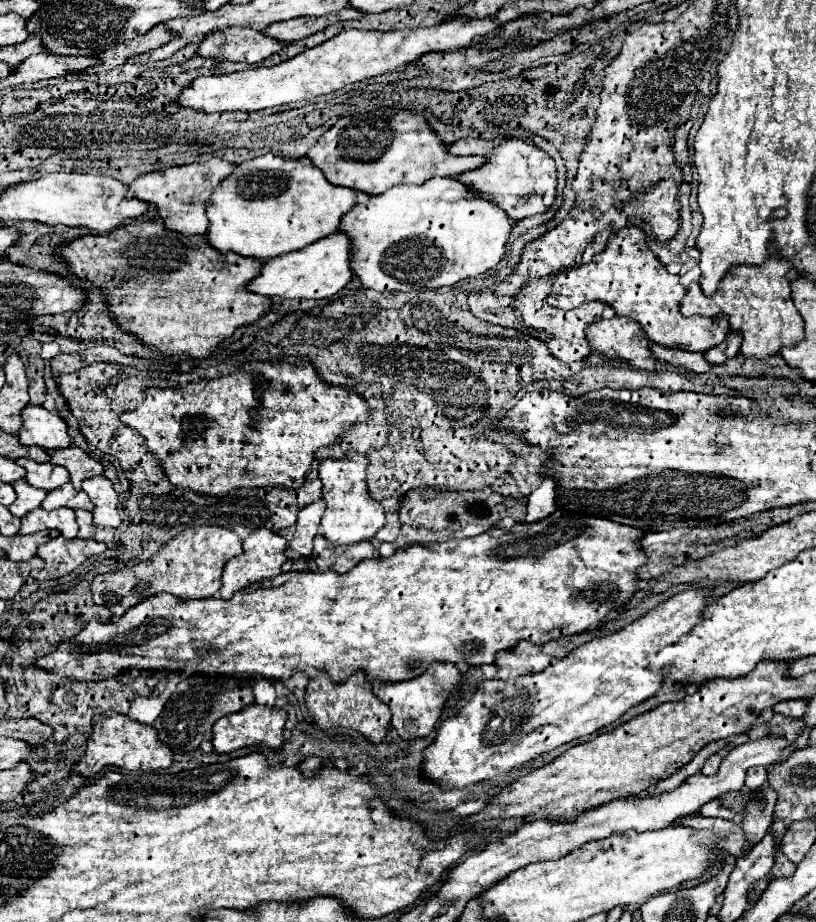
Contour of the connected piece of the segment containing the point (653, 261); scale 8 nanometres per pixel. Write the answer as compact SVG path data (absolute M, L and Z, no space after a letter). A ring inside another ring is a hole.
M622 228L616 236L610 238L606 250L596 254L590 264L564 270L564 274L560 274L552 284L548 302L556 308L572 310L584 302L600 300L610 304L618 316L628 316L642 324L650 342L668 348L706 352L724 342L726 334L730 332L728 318L684 318L680 314L680 300L684 294L686 288L680 284L680 276L670 274L660 264L660 260L646 244L646 234L640 228Z

